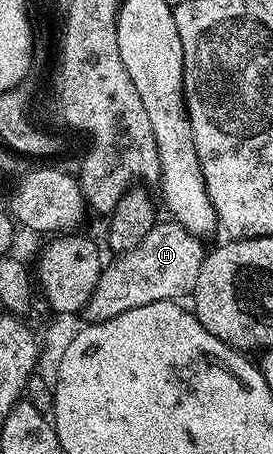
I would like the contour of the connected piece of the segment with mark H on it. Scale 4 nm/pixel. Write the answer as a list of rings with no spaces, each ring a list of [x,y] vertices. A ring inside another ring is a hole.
[[[172,221],[154,222],[151,233],[147,233],[147,237],[135,249],[118,254],[113,264],[106,266],[101,272],[99,281],[95,285],[95,293],[91,293],[91,301],[87,301],[83,312],[84,318],[87,317],[88,322],[102,323],[104,319],[111,319],[113,316],[123,313],[127,309],[135,309],[139,305],[151,305],[155,301],[163,301],[171,299],[181,301],[192,296],[195,289],[195,281],[198,280],[200,266],[206,257],[207,247],[204,246],[202,240],[191,234],[183,225]]]

